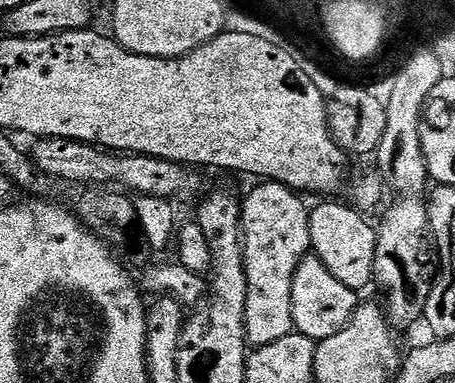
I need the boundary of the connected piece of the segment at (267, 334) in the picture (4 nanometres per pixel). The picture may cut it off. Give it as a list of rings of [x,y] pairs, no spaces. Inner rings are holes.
[[[259,182],[246,197],[242,197],[243,206],[243,253],[245,254],[245,274],[249,282],[249,294],[245,302],[245,326],[247,327],[247,343],[252,349],[269,346],[269,342],[277,342],[277,338],[285,338],[295,331],[293,322],[293,274],[297,274],[297,266],[311,252],[311,235],[309,222],[311,208],[304,197],[295,189],[285,184]]]

